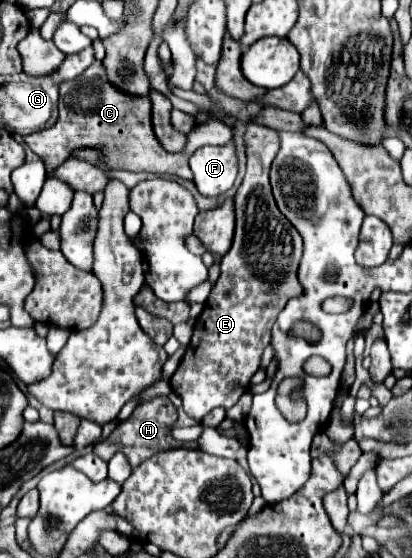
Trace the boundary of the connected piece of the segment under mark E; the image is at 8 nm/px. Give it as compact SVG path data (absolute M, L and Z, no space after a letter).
M252 122L248 126L248 130L246 130L248 166L246 166L246 176L236 192L236 198L234 198L236 200L234 242L232 242L232 248L228 250L228 254L224 254L224 258L222 258L222 272L220 272L220 278L216 280L216 284L212 286L212 292L206 300L206 308L196 318L194 334L192 334L192 340L186 348L186 354L184 354L178 370L170 378L172 390L182 398L184 412L194 420L202 420L210 410L214 410L218 406L228 410L240 400L240 396L248 390L250 378L260 368L260 356L262 356L264 348L270 344L270 330L276 322L276 316L280 314L280 310L286 306L286 302L292 296L300 294L296 270L298 270L298 262L302 256L302 238L298 236L298 230L280 214L280 210L274 202L272 190L270 190L270 182L268 182L270 164L278 152L278 146L280 146L278 130L256 124L256 122Z

